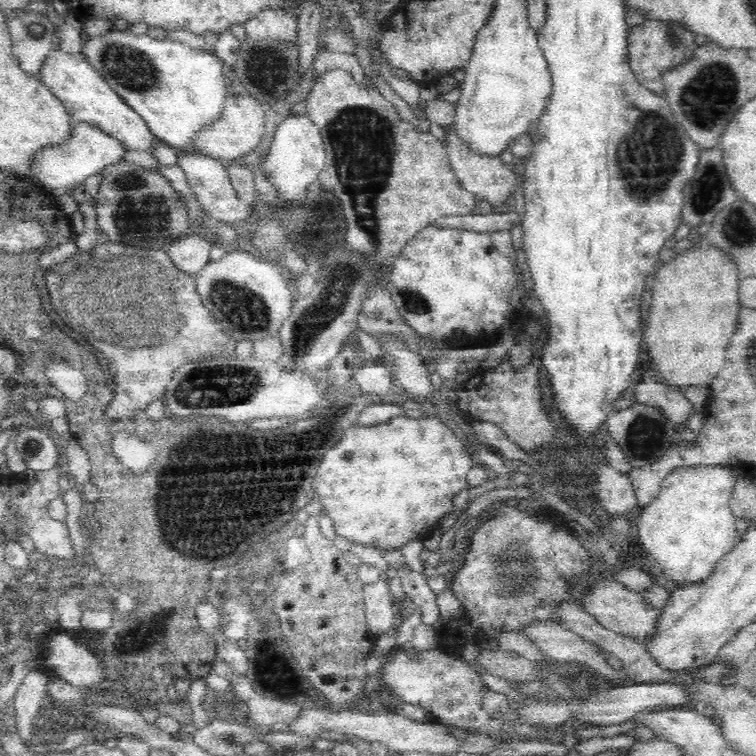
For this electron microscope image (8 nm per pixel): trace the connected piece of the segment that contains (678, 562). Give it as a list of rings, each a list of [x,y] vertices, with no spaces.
[[[721,465],[715,467],[680,467],[675,468],[660,484],[657,497],[641,510],[635,520],[638,526],[639,546],[643,548],[650,559],[654,559],[657,572],[655,575],[664,583],[672,582],[697,582],[704,580],[720,556],[723,556],[739,539],[736,530],[735,516],[729,507],[732,496],[732,484],[736,480],[736,473],[730,467]]]

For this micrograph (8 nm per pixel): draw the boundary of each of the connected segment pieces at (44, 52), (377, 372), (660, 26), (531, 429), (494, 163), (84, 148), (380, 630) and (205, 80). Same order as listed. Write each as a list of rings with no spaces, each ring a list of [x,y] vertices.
[[[6,11],[13,53],[28,75],[39,76],[52,48],[54,19],[36,11]]]
[[[372,364],[372,366],[358,366],[355,373],[355,382],[358,383],[365,395],[383,399],[395,391],[391,368],[380,366],[380,364]]]
[[[650,20],[636,24],[628,32],[628,64],[632,74],[640,84],[644,84],[649,91],[664,92],[664,83],[661,82],[661,73],[674,65],[684,64],[692,57],[697,47],[695,34],[680,23],[670,23],[661,20]]]
[[[506,358],[500,366],[494,366],[470,380],[466,380],[458,388],[458,408],[471,421],[496,423],[506,437],[521,450],[534,450],[540,444],[554,440],[557,428],[549,420],[543,408],[539,385],[539,366],[537,362],[524,366],[522,370],[514,370],[510,360]]]
[[[449,126],[446,129],[446,149],[449,165],[456,173],[457,179],[463,189],[466,189],[476,197],[478,202],[486,200],[488,204],[495,206],[498,211],[506,209],[508,202],[512,200],[512,192],[521,180],[518,174],[514,173],[514,167],[511,164],[506,164],[498,156],[486,156],[473,154],[468,150],[468,147],[461,146],[460,139],[452,134]]]
[[[77,121],[70,128],[68,140],[64,140],[62,144],[46,144],[38,152],[34,152],[30,160],[30,173],[44,188],[52,190],[56,196],[66,196],[68,192],[76,190],[83,184],[88,176],[100,172],[102,168],[114,162],[120,162],[124,158],[124,152],[126,149],[120,140],[99,128]]]
[[[383,575],[373,584],[363,586],[365,598],[365,615],[369,626],[376,632],[376,635],[386,634],[393,626],[395,613],[390,592],[390,579]]]
[[[113,28],[103,36],[82,38],[80,54],[98,71],[151,128],[176,152],[187,151],[188,142],[201,125],[220,114],[228,90],[227,70],[214,51],[192,47],[172,38],[156,39],[144,33],[135,36]]]

